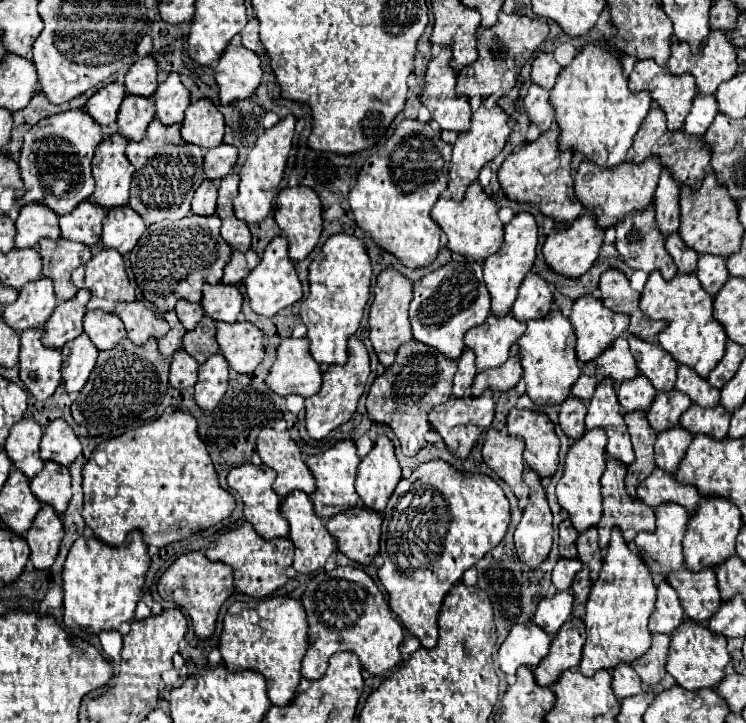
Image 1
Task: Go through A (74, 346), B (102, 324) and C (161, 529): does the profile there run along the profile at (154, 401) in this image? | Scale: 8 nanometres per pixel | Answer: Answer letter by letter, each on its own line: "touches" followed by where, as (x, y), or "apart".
A: touches (90, 372)
B: touches (114, 346)
C: touches (145, 423)

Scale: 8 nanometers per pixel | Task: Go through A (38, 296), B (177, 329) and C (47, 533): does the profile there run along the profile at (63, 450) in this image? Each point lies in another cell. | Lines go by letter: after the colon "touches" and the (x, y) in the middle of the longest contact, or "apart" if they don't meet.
A: apart
B: apart
C: apart

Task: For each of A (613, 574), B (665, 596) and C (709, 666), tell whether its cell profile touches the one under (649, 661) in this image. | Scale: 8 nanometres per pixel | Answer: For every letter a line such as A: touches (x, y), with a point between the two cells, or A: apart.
A: touches (647, 651)
B: touches (661, 633)
C: touches (667, 653)

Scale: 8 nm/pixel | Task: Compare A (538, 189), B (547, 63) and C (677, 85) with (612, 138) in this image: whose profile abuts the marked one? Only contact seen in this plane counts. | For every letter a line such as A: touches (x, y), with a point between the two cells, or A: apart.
A: touches (557, 145)
B: touches (555, 80)
C: touches (640, 91)

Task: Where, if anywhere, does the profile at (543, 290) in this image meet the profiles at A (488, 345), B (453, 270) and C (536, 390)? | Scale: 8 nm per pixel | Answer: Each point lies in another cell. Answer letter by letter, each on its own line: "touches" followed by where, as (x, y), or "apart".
A: touches (516, 319)
B: apart
C: touches (539, 318)

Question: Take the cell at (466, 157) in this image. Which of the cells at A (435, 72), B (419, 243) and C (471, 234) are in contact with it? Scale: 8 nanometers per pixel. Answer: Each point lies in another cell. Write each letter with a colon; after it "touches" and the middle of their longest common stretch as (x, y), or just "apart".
A: touches (469, 125)
B: touches (448, 169)
C: touches (463, 195)

